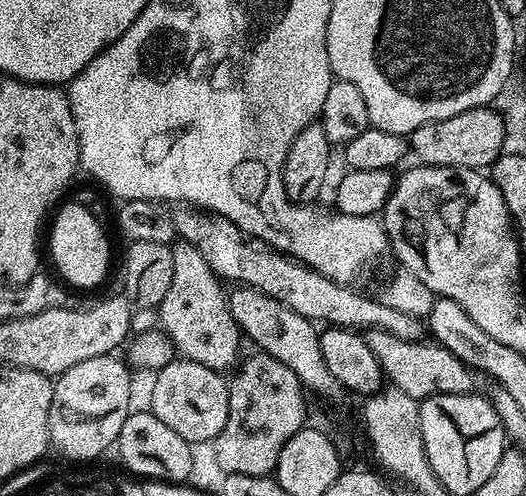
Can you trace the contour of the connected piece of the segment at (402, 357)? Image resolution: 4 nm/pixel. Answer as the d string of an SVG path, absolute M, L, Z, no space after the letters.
M367 330L364 337L368 348L372 348L372 356L376 356L376 360L382 366L383 375L388 379L389 385L404 392L404 396L421 400L437 394L475 393L475 371L437 342L400 340L400 336L392 336L392 332L384 330Z

